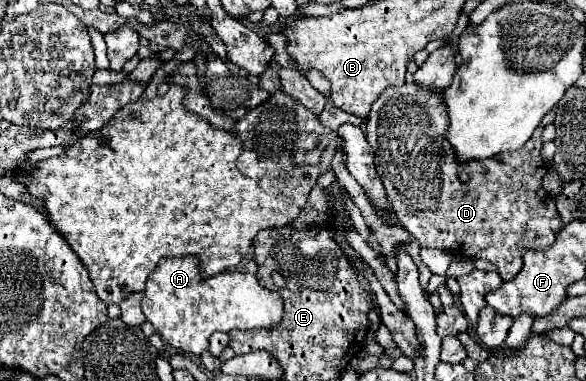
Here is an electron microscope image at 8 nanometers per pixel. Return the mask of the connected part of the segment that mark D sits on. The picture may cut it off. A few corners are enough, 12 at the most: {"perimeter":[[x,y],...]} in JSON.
{"perimeter":[[389,87],[365,137],[421,247],[503,281],[563,221],[539,197],[543,117],[517,151],[457,163],[445,91]]}

